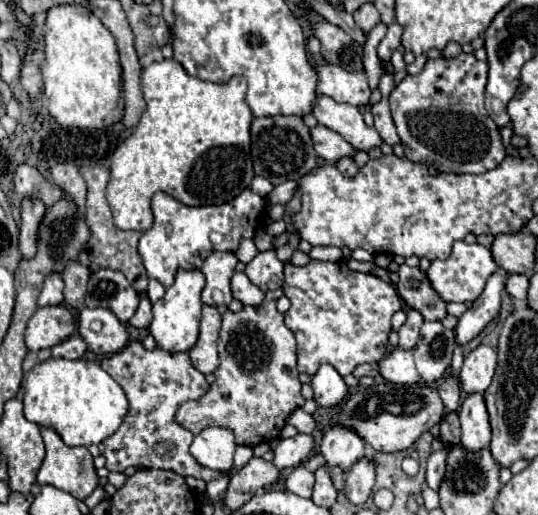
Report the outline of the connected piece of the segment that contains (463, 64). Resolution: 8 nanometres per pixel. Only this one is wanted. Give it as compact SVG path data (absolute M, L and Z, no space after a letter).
M462 52L456 58L428 60L418 76L406 76L392 90L392 120L408 160L434 166L438 172L482 174L506 158L498 126L484 108L486 76L488 64Z

